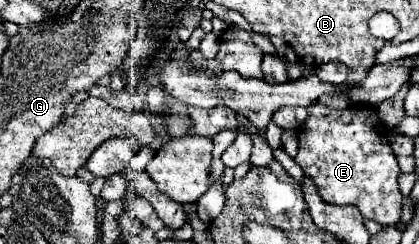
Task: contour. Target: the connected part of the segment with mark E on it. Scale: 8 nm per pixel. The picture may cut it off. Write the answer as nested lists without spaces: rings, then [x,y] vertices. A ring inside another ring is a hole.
[[[353,103],[344,111],[328,109],[324,105],[310,105],[308,119],[298,129],[298,155],[294,161],[302,167],[304,175],[312,179],[318,195],[332,205],[356,205],[366,219],[374,219],[382,225],[396,225],[402,215],[402,193],[398,189],[400,167],[392,153],[388,131],[374,109]]]

